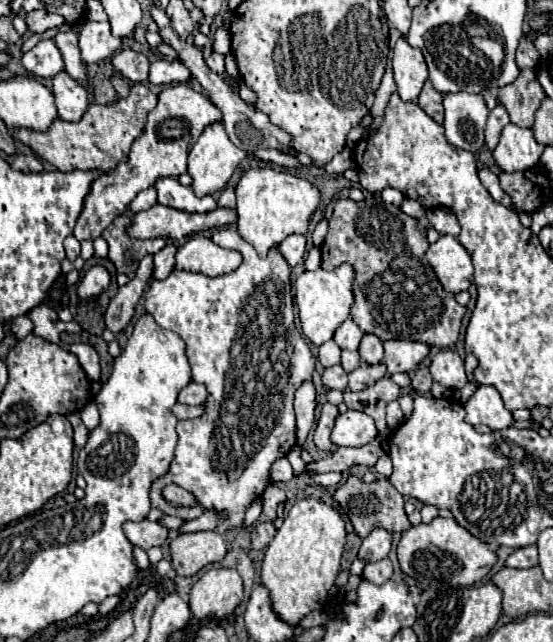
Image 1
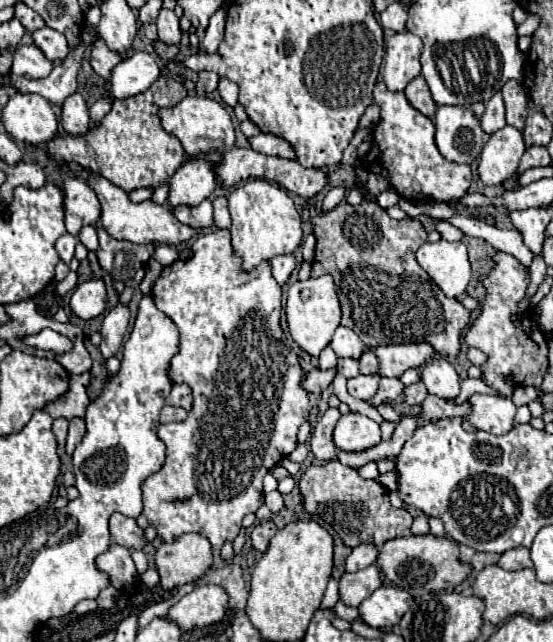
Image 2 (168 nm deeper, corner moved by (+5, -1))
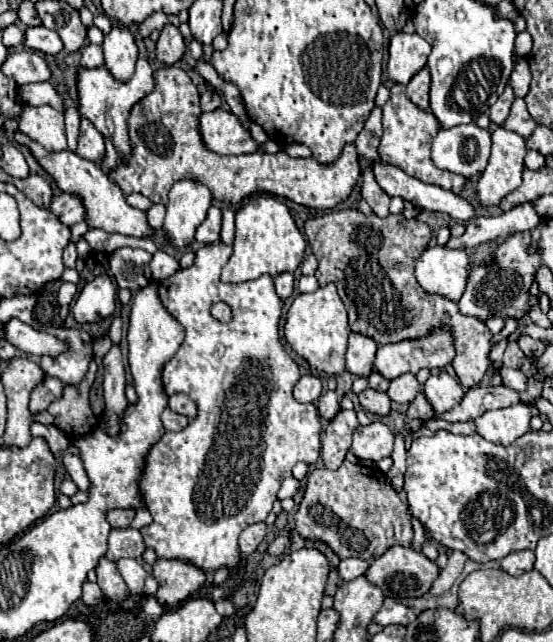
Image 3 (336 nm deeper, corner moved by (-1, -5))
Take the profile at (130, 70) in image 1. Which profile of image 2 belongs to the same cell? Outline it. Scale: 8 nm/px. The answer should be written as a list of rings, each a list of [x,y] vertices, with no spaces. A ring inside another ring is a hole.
[[[97,39],[97,41],[93,43],[93,49],[91,49],[91,67],[93,67],[93,71],[95,71],[97,75],[101,75],[103,79],[111,77],[113,69],[115,69],[121,61],[123,61],[123,57],[121,57],[119,53],[111,51],[111,49],[105,45],[105,41]]]

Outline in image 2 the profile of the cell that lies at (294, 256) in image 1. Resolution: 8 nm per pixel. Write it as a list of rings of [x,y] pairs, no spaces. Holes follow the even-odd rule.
[[[277,255],[271,261],[271,269],[273,269],[273,277],[279,285],[285,285],[289,275],[295,269],[295,255]]]

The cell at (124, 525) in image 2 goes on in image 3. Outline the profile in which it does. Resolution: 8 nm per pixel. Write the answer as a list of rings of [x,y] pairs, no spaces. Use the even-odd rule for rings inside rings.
[[[109,509],[107,511],[107,521],[113,529],[125,529],[135,517],[135,509]]]

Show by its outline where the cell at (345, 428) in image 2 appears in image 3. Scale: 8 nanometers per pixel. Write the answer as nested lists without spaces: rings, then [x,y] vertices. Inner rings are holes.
[[[375,421],[367,427],[357,427],[353,437],[351,453],[365,461],[379,461],[383,457],[391,457],[395,435],[387,425],[381,421]]]

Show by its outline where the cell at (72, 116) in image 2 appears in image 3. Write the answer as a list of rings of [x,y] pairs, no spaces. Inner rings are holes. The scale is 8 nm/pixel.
[[[87,119],[81,121],[81,135],[79,135],[77,155],[87,159],[87,161],[93,161],[93,163],[101,163],[105,159],[103,135]]]

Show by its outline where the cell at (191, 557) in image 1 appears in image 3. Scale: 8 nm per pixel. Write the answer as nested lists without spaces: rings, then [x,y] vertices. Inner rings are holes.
[[[157,559],[153,563],[153,577],[159,581],[155,599],[165,607],[177,607],[187,601],[205,581],[205,573],[179,559]]]

